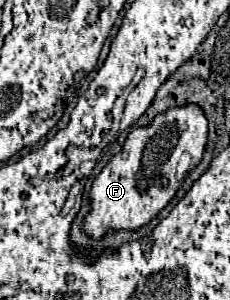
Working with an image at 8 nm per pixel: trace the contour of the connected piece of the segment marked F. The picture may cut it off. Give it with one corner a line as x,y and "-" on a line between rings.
187,103
183,107
167,109
153,117
145,127
135,127
119,151
97,175
91,185
91,211
85,217
85,233
101,239
107,231
139,229
151,221
177,193
179,181
175,177
179,157
187,151
197,165
207,145
209,121
199,105

